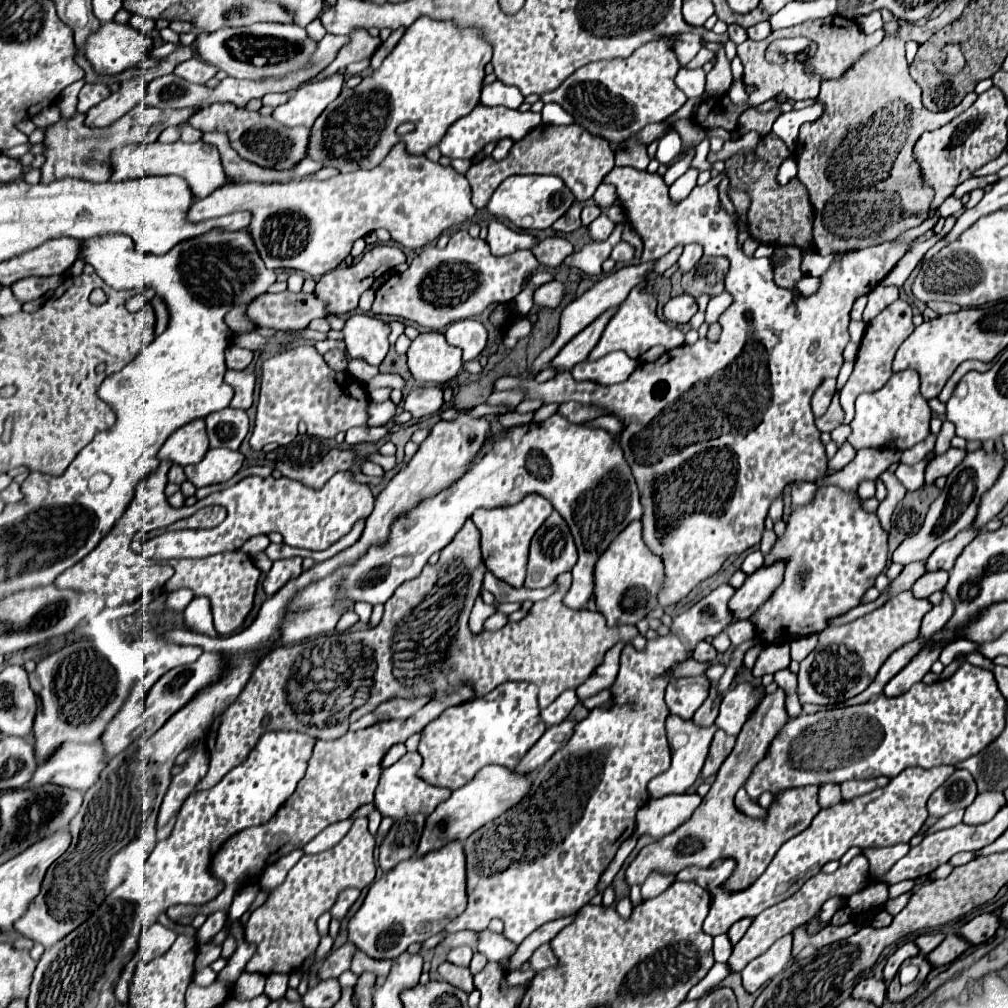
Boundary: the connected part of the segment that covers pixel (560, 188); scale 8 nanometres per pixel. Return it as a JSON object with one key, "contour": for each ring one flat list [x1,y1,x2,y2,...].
{"contour":[[527,175,527,177,509,177,499,189,493,193,487,209,491,215,509,219,519,229,547,229,559,217,563,217,569,207,575,203,575,195,561,181,561,177,553,175]]}

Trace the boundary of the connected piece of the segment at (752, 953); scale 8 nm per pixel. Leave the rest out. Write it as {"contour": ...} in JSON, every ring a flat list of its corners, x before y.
{"contour":[[859,854,854,857,849,864,845,866,840,866,835,872,831,875,827,873,819,872,815,877,807,879,805,885,797,891,797,895,773,905,771,909,763,911,759,917,753,919,751,927,747,929,745,937,739,941,737,949,733,951,733,955,730,956,727,964,731,968,732,973,739,973,743,971,743,967,753,961,755,957,759,957,761,953,765,953,777,939,781,939,783,935,791,933,795,927,803,925,803,923,808,922,812,918,818,916,818,913,821,911,821,905,831,899,831,897,837,897,837,895,843,895,843,897,851,897,853,893,861,891,867,883,867,875,869,875,869,863,867,859,863,857,863,854]]}

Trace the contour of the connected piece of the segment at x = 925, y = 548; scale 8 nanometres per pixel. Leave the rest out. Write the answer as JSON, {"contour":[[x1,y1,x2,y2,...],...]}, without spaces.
{"contour":[[977,449,973,453,967,453,965,459,961,461,961,465,957,469,953,469,951,475,947,477,947,485,941,491,941,495,933,501,933,505,927,513,927,519,925,519,923,527,919,529,919,533,913,537,907,537,897,547,897,551,893,553,893,561,901,563,901,565,907,565,911,561,923,561,929,557,929,553,933,553,937,549,937,545,953,539,959,531,967,529,977,515,977,507,979,507,983,493,987,493,989,487,993,487,1003,465,1005,465,1005,455,999,451,987,453,983,449]]}

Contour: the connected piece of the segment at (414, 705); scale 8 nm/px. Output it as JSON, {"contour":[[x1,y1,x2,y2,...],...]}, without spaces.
{"contour":[[413,697,413,699,389,699,385,703,381,703,375,711,367,713,349,727,351,731,357,731,367,728,381,721,381,719,407,719,411,717,417,709,421,709,425,703,429,701,429,697]]}

